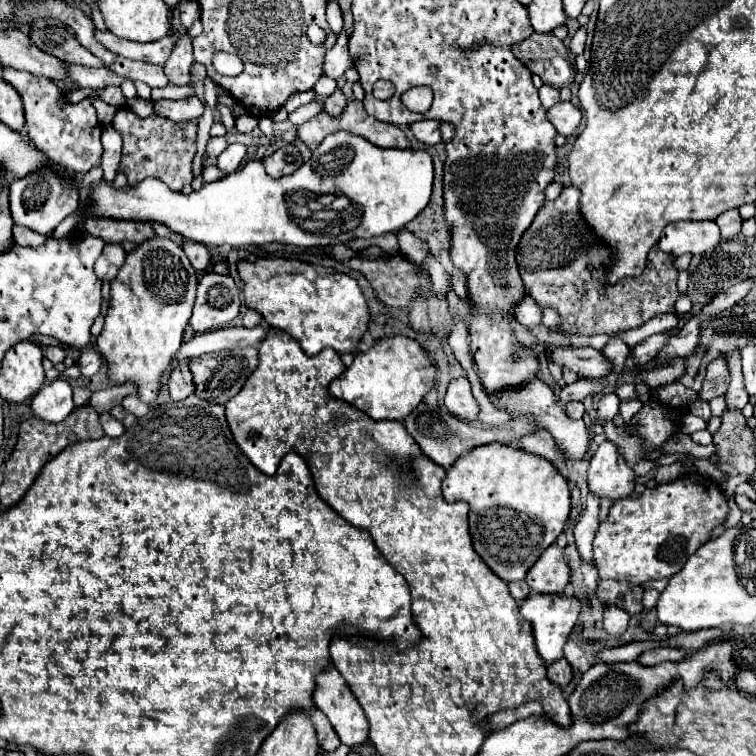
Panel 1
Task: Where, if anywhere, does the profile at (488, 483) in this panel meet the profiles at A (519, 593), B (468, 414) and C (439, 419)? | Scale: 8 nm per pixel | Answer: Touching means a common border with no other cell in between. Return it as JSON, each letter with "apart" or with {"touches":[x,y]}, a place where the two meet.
{"A":{"touches":[516,580]},"B":"apart","C":{"touches":[479,446]}}

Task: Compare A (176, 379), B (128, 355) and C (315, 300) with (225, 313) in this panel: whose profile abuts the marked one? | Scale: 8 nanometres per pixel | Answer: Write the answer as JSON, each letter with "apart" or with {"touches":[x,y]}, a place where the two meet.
{"A":"apart","B":{"touches":[194,299]},"C":{"touches":[241,296]}}

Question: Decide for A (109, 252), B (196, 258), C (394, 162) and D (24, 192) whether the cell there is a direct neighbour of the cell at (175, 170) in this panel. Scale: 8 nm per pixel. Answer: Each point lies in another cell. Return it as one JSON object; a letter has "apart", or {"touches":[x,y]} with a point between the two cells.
{"A":"apart","B":"apart","C":{"touches":[156,178]},"D":"apart"}

